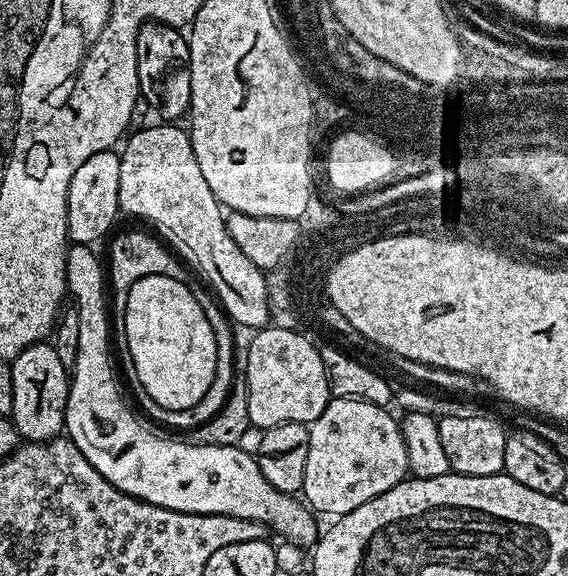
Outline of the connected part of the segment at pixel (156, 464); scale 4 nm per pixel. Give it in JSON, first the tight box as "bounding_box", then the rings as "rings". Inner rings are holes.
{"bounding_box":[64,244,317,547],"rings":[[[72,244],[68,247],[66,256],[67,293],[73,298],[75,309],[79,311],[78,352],[74,366],[70,370],[68,384],[68,403],[64,417],[64,430],[72,443],[98,468],[98,472],[114,488],[132,498],[140,498],[155,506],[167,510],[177,510],[183,514],[225,514],[251,522],[262,522],[269,531],[281,534],[288,542],[296,546],[311,547],[317,541],[317,515],[299,497],[278,492],[262,476],[262,468],[258,468],[255,457],[239,446],[203,446],[194,444],[191,440],[179,442],[176,438],[159,438],[151,434],[138,419],[132,415],[132,410],[120,399],[120,386],[116,383],[116,370],[112,367],[112,346],[108,337],[112,330],[110,325],[110,302],[104,299],[106,292],[106,266],[88,244]]]}

